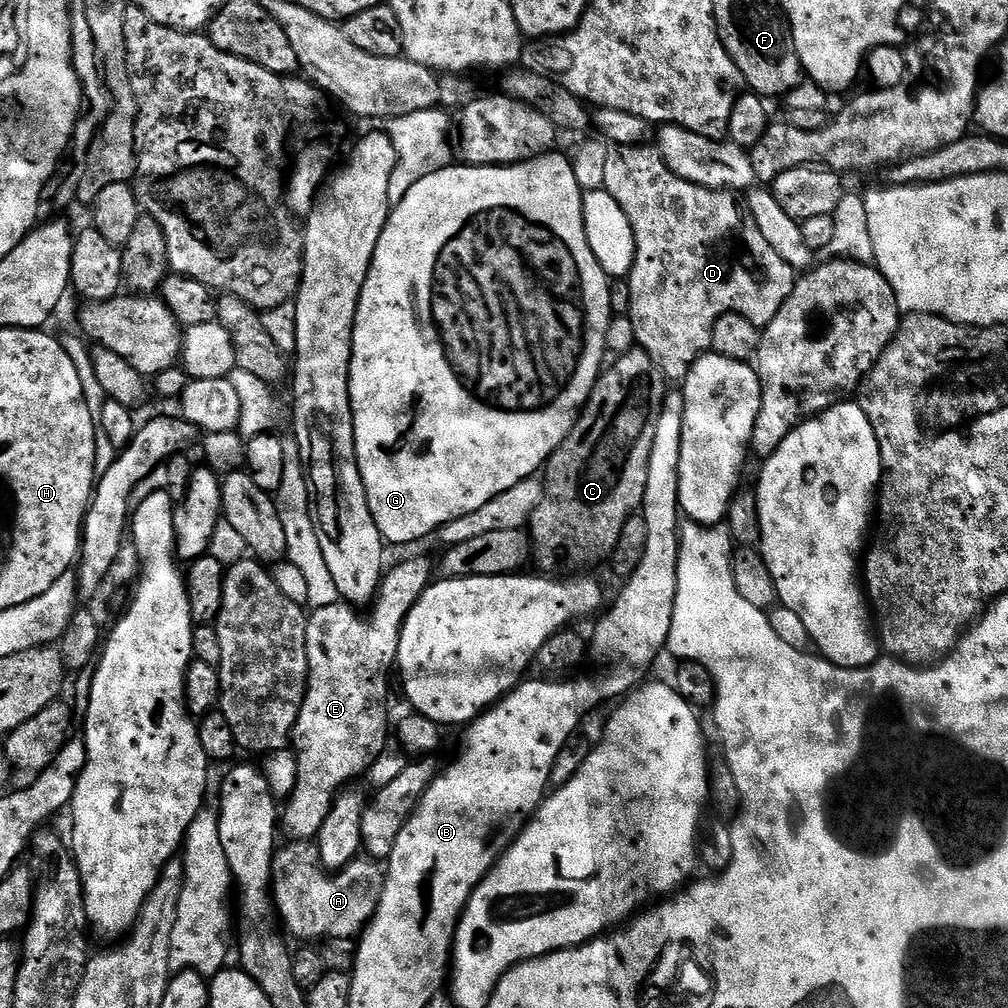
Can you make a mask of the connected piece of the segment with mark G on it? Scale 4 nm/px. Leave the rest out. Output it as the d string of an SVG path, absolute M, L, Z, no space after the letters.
M549 150L541 155L533 156L531 160L521 160L518 164L456 167L449 166L434 174L421 175L405 190L404 197L397 204L395 201L394 207L389 211L386 226L378 238L378 246L374 250L374 258L368 267L366 282L360 291L356 317L352 323L352 357L348 362L348 389L352 399L356 465L364 483L370 514L378 526L381 537L389 545L412 544L415 540L426 539L427 536L429 539L436 529L441 528L446 522L450 522L454 518L462 518L462 514L470 514L474 510L478 510L478 506L486 506L486 502L490 502L490 498L502 494L502 490L510 490L510 486L518 486L520 480L535 477L547 465L548 459L559 448L560 443L572 433L572 427L577 422L578 413L588 403L592 387L600 378L602 365L605 363L604 356L606 357L606 326L613 318L612 307L610 306L610 278L604 273L602 266L598 266L598 258L594 258L594 250L590 250L590 242L586 242L584 192L578 186L578 178L574 178L572 161L567 155L559 156L556 150Z

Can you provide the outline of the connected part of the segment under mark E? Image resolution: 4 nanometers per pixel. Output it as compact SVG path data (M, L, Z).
M416 556L413 560L404 560L401 564L396 564L392 569L389 567L383 573L380 581L380 586L376 590L375 597L370 605L368 617L363 620L360 616L355 616L353 609L347 603L337 602L330 606L322 606L321 608L313 608L307 613L306 623L304 626L304 638L306 640L306 662L308 663L308 689L304 691L304 701L300 707L300 713L296 719L296 724L292 727L292 738L290 741L291 751L296 758L297 778L296 788L291 794L290 799L287 801L288 809L283 809L282 812L282 828L292 835L291 839L296 842L308 842L316 838L319 834L319 828L327 815L329 808L332 805L334 798L345 787L344 784L347 780L352 780L355 776L363 777L371 767L376 756L379 755L384 749L384 739L389 739L390 736L390 720L388 724L388 708L384 703L388 700L388 671L393 671L396 662L396 651L398 650L398 642L400 641L400 627L404 624L405 617L408 616L409 609L412 604L424 591L427 590L429 584L434 580L434 564L427 560L424 556Z

